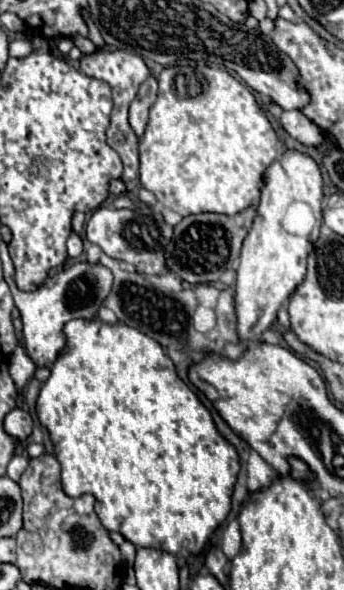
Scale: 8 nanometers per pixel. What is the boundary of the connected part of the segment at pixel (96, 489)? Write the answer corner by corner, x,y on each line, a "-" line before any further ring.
72,319
70,323
64,325
64,335
66,335
66,345
60,351
58,359
54,361
50,369
50,377
42,383
38,401
36,401
36,411
40,423
48,429
50,439
54,443
54,455
62,465
62,487
68,497
80,497
84,493
90,493
96,497
96,513
102,521
102,525
108,531
118,531
122,533
130,543
136,547
156,547
168,553
178,553
182,547
188,549
190,553
200,553
202,547
206,545
208,537
212,531
226,519
230,511
230,497
234,491
236,475
240,471
238,455
236,449
216,431
214,421
208,413
208,409
200,403
196,393
178,377
176,367
172,359
164,353
162,345
154,341
152,337
140,333
134,327
128,327
124,323
104,323
102,319

